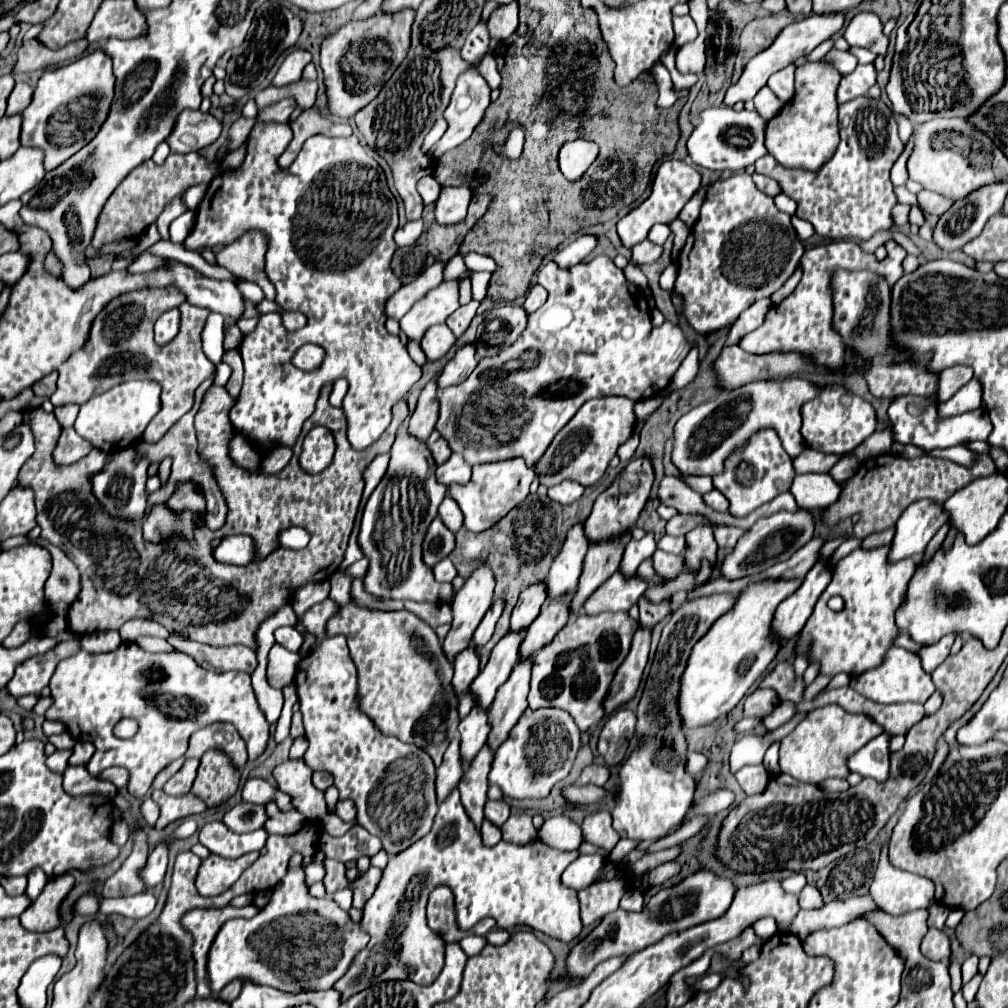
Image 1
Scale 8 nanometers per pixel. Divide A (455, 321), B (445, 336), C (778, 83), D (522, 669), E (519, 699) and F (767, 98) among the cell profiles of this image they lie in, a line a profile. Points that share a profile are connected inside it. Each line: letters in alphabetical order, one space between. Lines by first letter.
A
B
C
D E
F

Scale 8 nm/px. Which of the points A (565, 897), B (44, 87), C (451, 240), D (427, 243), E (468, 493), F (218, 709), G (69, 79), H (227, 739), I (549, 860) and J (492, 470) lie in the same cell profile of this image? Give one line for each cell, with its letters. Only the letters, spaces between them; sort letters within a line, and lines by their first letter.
A I
B G
C D
E J
F
H

